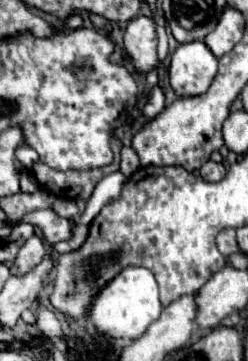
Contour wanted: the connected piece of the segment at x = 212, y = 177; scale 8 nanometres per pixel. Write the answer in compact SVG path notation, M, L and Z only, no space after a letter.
M208 161L200 167L200 175L204 181L222 181L224 175L226 175L226 169L222 163L214 163L214 161Z

